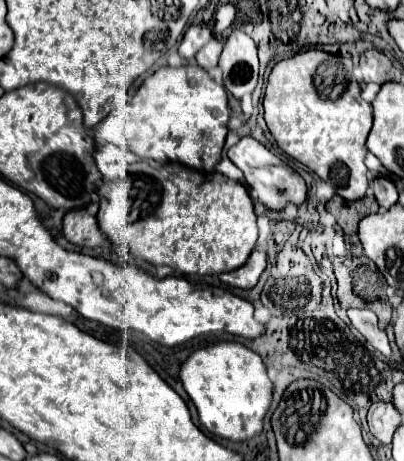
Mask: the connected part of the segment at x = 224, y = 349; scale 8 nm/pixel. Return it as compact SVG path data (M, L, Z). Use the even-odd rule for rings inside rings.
M229 341L209 345L205 349L195 351L193 355L189 355L189 359L181 365L179 377L183 381L185 391L189 393L191 401L197 407L201 425L207 427L209 433L219 435L229 441L245 441L245 439L251 439L263 431L263 419L265 419L265 415L271 407L271 401L273 401L273 383L269 381L265 365L255 351L243 347L241 343L229 343Z

